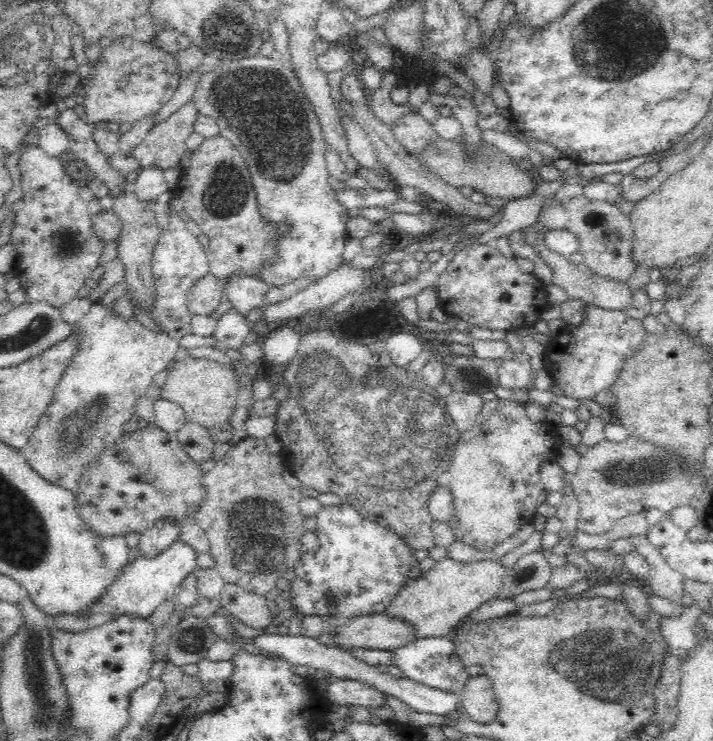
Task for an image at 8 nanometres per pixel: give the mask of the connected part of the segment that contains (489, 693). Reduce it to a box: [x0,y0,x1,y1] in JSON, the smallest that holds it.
[458,676,499,724]

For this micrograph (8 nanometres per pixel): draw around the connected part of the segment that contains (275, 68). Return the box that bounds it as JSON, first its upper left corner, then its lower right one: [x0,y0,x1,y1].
[192,55,348,287]

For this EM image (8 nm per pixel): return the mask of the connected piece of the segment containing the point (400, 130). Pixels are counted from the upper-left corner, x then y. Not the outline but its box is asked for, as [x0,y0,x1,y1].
[392,114,438,154]

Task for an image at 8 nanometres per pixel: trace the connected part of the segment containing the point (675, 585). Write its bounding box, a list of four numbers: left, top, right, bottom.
[630,536,685,605]

